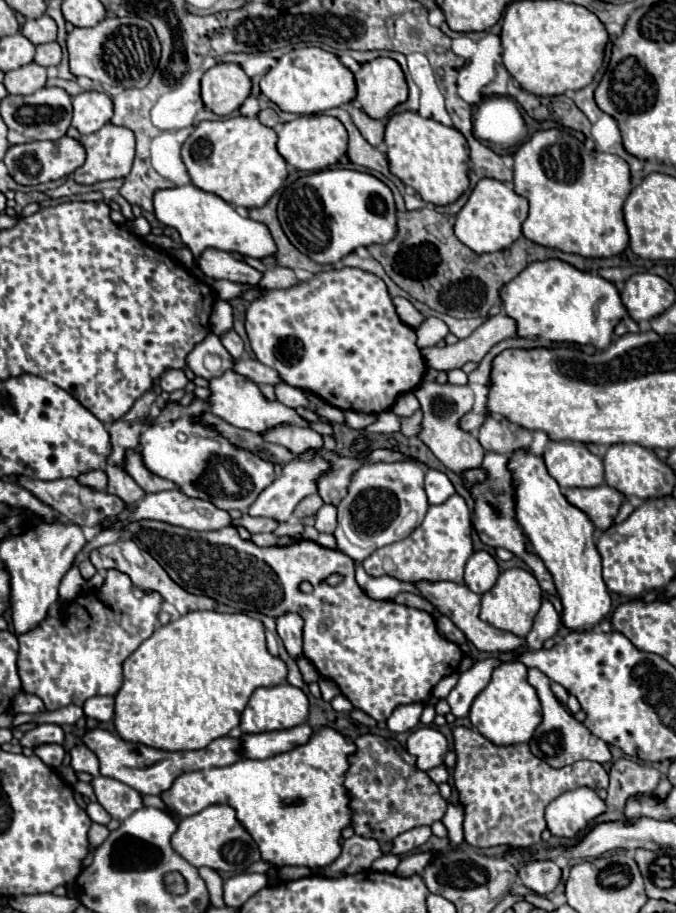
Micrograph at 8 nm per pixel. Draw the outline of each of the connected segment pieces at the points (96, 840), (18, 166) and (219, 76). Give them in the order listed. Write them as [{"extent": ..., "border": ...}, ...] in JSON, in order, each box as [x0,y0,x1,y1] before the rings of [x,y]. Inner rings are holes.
[{"extent":[84,824,108,866],"border":[[[92,824],[90,826],[90,830],[88,830],[88,844],[90,844],[90,852],[88,852],[88,856],[86,856],[86,860],[84,860],[84,866],[90,866],[90,862],[92,862],[92,856],[94,856],[94,850],[108,838],[108,828],[106,826],[102,826],[102,824]]]},{"extent":[4,136,86,186],"border":[[[64,136],[60,140],[46,140],[46,142],[30,142],[30,144],[14,144],[8,148],[4,164],[8,168],[8,174],[22,186],[36,186],[50,180],[60,180],[68,174],[72,174],[76,168],[84,164],[86,152],[82,144],[70,136]]]},{"extent":[202,62,252,116],"border":[[[220,62],[202,76],[202,100],[218,116],[238,110],[250,96],[252,82],[238,64]]]}]

